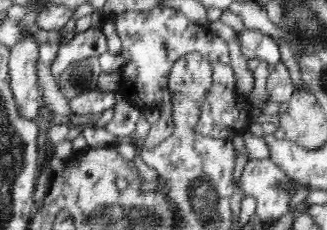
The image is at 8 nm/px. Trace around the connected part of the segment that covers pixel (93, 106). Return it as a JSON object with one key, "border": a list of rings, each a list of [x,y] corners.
{"border":[[[96,88],[72,98],[69,104],[71,113],[80,116],[100,116],[106,110],[113,109],[116,104],[120,104],[124,100],[124,96],[119,92],[102,93],[102,91]]]}

